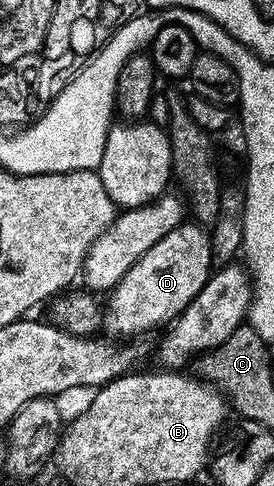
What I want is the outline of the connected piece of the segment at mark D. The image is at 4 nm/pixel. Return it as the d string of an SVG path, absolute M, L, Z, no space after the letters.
M195 222L180 224L170 230L170 234L162 238L162 242L154 242L154 246L150 246L150 250L146 250L146 254L138 258L138 262L134 262L129 272L111 289L107 297L108 308L106 304L106 311L103 313L103 327L109 328L113 337L120 336L116 338L140 338L145 335L143 332L148 332L151 328L163 329L171 325L176 317L186 310L186 306L190 306L190 302L198 294L198 290L202 290L213 271L209 233Z

